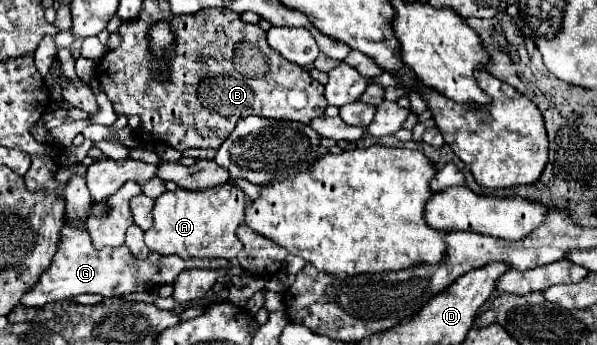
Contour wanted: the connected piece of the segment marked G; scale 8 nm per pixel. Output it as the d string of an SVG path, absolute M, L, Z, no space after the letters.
M64 224L62 226L62 244L58 246L58 252L50 264L50 268L40 276L38 284L34 290L26 292L22 298L24 306L34 306L40 308L48 302L56 300L66 300L78 294L100 294L102 298L112 298L112 296L126 296L132 292L142 292L142 290L156 290L156 286L162 284L174 284L180 272L188 268L204 268L204 270L220 270L226 268L228 262L220 258L180 258L180 256L162 256L158 252L150 252L146 260L136 258L126 244L116 246L116 248L94 248L90 242L90 236L82 226L74 228Z

